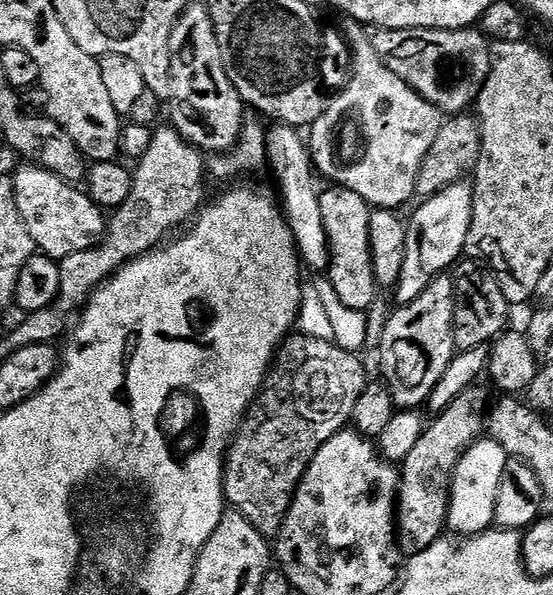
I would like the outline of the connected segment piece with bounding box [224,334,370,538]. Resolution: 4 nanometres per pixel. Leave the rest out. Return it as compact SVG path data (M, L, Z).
M299 334L289 335L284 343L280 345L274 357L274 363L264 378L263 388L256 393L255 401L248 408L243 420L240 421L240 427L237 428L231 444L228 445L228 451L224 458L224 498L235 511L242 513L266 538L275 537L276 533L279 532L280 524L286 518L286 514L292 505L292 496L296 493L300 480L306 474L308 464L314 458L314 454L318 454L318 450L322 450L322 446L326 442L330 442L330 438L334 438L334 434L345 431L349 427L358 397L361 396L365 386L370 383L370 376L364 373L364 364L359 360L360 358L357 353L347 352L330 341Z

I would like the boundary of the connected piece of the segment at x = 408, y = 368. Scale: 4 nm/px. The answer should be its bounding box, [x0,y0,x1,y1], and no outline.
[380,274,458,410]

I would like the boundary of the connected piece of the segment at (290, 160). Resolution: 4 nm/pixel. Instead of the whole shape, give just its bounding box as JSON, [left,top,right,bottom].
[267,126,332,274]

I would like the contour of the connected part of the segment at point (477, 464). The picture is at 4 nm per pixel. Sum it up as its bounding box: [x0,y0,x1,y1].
[447,438,509,538]

